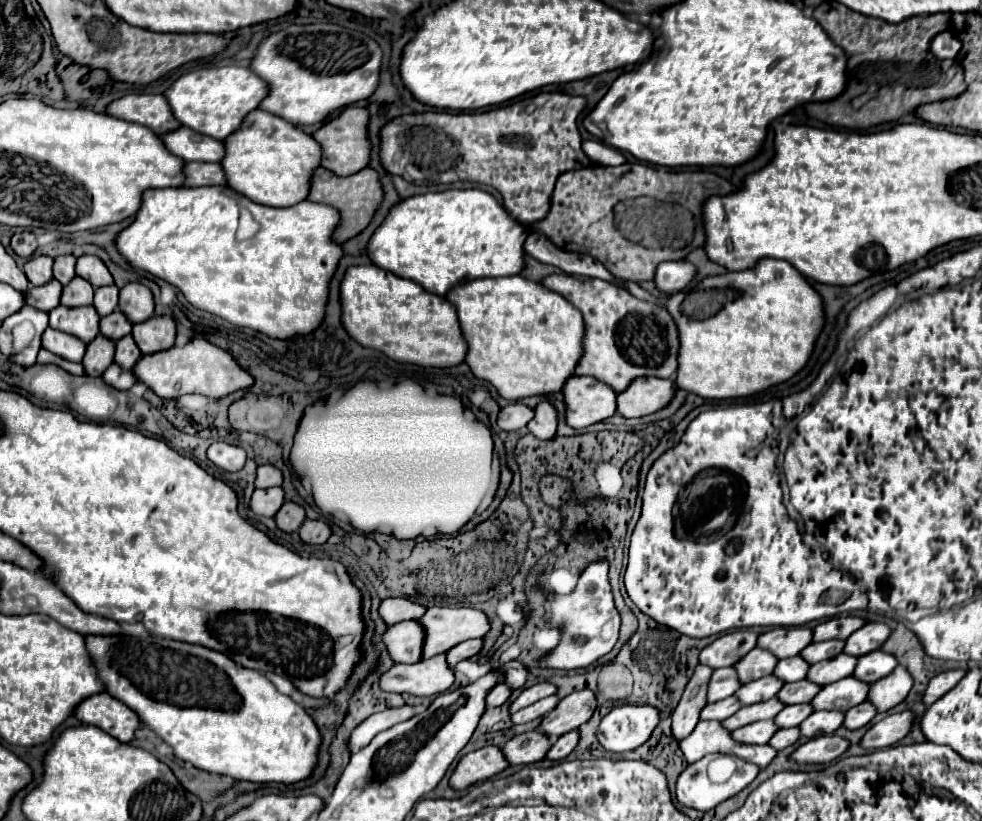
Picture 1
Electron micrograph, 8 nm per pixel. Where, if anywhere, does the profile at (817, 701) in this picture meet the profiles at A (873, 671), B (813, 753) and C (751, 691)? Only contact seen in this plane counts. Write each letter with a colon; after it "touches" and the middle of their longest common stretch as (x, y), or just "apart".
A: touches (860, 680)
B: apart
C: apart

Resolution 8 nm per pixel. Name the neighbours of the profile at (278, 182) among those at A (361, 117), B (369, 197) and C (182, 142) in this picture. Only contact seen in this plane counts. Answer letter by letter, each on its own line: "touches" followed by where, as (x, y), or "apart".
A: touches (319, 146)
B: touches (308, 181)
C: touches (223, 151)

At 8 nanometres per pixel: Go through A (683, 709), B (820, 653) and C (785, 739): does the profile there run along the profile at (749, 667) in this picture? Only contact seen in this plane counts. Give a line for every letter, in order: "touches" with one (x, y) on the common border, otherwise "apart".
A: apart
B: apart
C: apart

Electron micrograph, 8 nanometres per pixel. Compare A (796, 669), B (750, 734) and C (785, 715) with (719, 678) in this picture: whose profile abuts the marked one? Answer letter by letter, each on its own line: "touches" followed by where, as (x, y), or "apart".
A: apart
B: apart
C: apart

